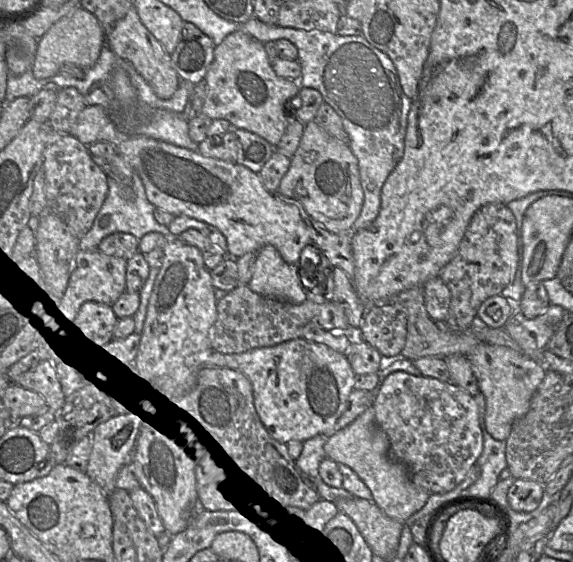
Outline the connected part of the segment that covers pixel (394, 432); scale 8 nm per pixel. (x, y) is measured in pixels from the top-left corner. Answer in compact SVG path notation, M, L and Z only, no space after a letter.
M394 372L383 380L371 406L377 425L388 437L392 458L407 467L415 485L432 494L453 490L483 451L478 405L452 382Z

